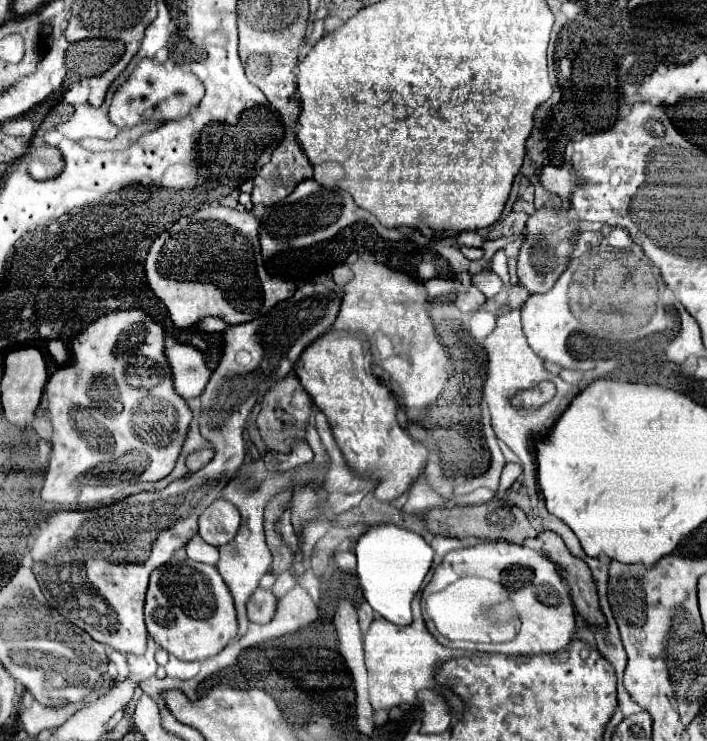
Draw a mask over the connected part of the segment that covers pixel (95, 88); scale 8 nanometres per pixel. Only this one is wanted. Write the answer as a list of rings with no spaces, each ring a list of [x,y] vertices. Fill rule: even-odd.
[[[117,68],[117,74],[113,74],[113,72],[103,72],[101,76],[93,76],[93,78],[89,80],[89,88],[91,88],[89,104],[93,104],[93,106],[101,106],[103,100],[105,100],[105,94],[107,94],[109,84],[111,84],[123,70],[125,70],[125,68]]]

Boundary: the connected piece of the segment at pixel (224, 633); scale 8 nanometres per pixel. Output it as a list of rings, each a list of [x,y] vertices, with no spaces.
[[[193,560],[169,562],[151,572],[145,600],[145,624],[149,636],[179,660],[215,656],[237,636],[239,628],[231,592],[227,592],[227,584],[223,584],[217,568]]]

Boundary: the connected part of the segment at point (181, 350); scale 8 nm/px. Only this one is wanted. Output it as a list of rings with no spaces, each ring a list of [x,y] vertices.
[[[169,344],[165,354],[173,368],[175,390],[183,398],[201,396],[211,376],[211,370],[207,368],[201,352],[189,344]]]

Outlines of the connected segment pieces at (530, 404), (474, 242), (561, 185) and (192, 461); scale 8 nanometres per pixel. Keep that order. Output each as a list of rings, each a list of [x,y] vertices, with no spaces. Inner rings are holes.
[[[540,382],[539,384],[521,392],[515,396],[515,406],[527,406],[527,408],[537,408],[551,400],[556,393],[555,386],[552,382]]]
[[[461,232],[459,236],[455,236],[455,242],[459,246],[481,246],[485,240],[477,232]]]
[[[563,164],[563,166],[545,166],[541,170],[541,182],[551,194],[561,196],[563,200],[567,200],[573,192],[573,174],[567,168],[567,164]]]
[[[205,448],[205,450],[197,450],[197,452],[189,454],[189,458],[187,458],[187,466],[189,466],[191,470],[199,470],[199,468],[203,468],[203,466],[211,460],[211,456],[213,456],[213,452],[211,452],[209,448]]]

